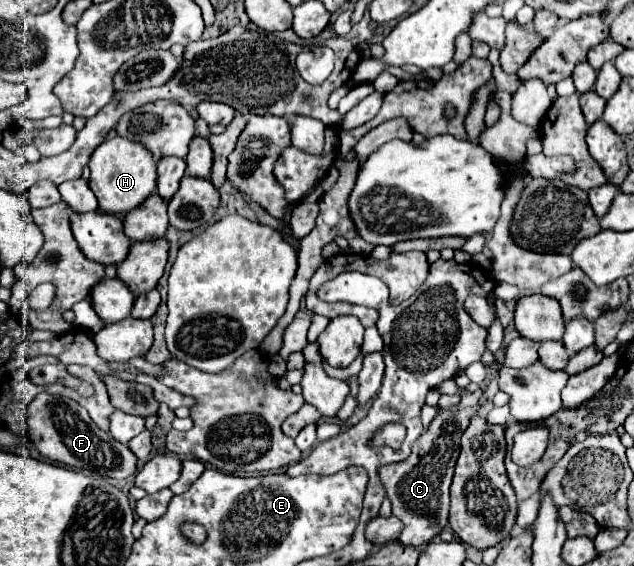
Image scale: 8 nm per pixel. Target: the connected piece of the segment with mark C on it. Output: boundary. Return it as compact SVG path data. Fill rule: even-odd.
M479 405L459 411L441 411L419 441L415 441L409 459L377 469L387 491L387 499L391 501L393 515L405 525L399 535L403 545L425 547L433 537L449 527L449 485L455 461L459 457L459 441L469 425L469 419L477 415L477 409Z

